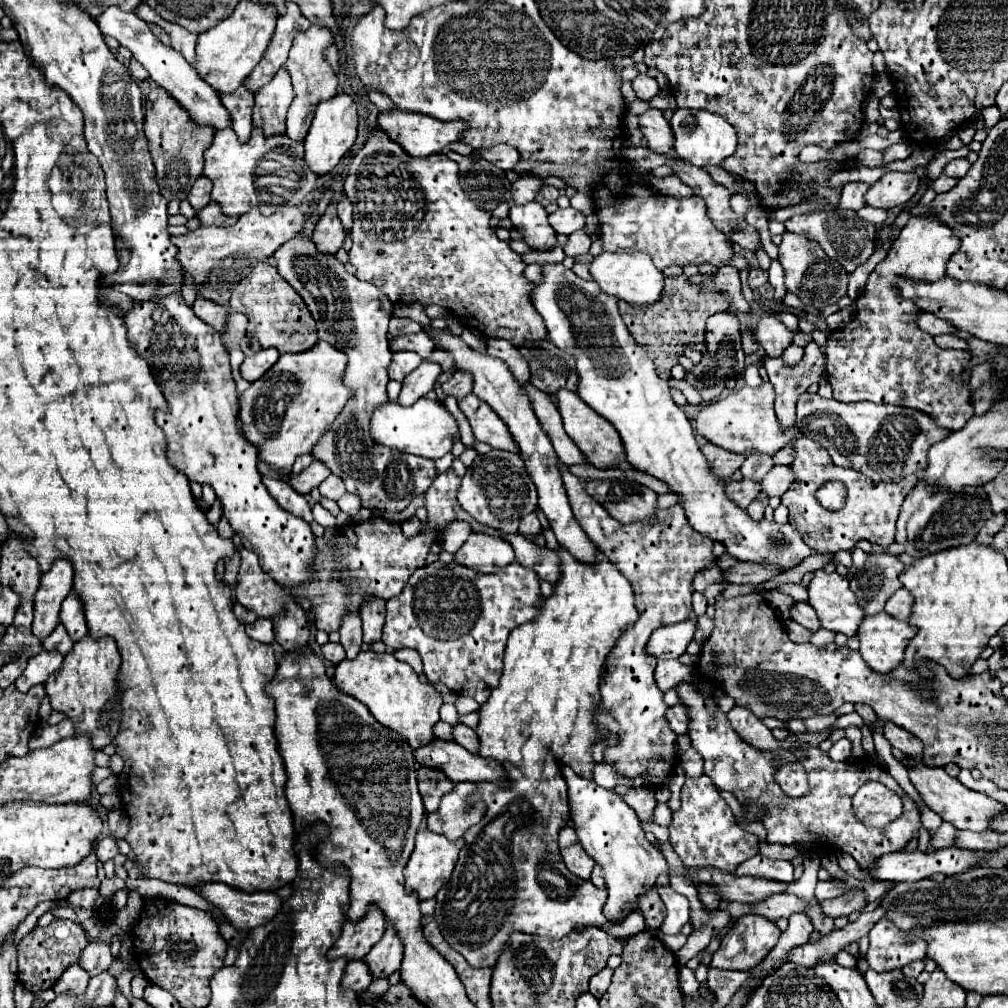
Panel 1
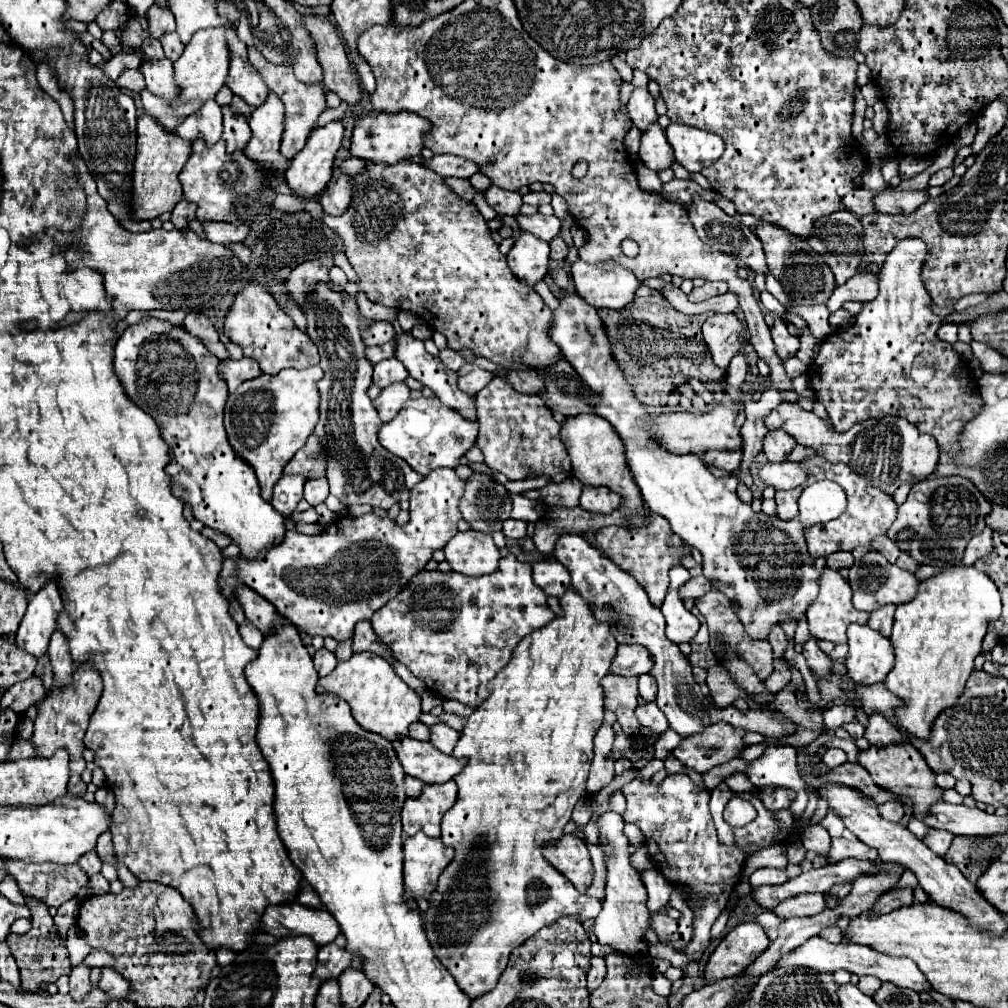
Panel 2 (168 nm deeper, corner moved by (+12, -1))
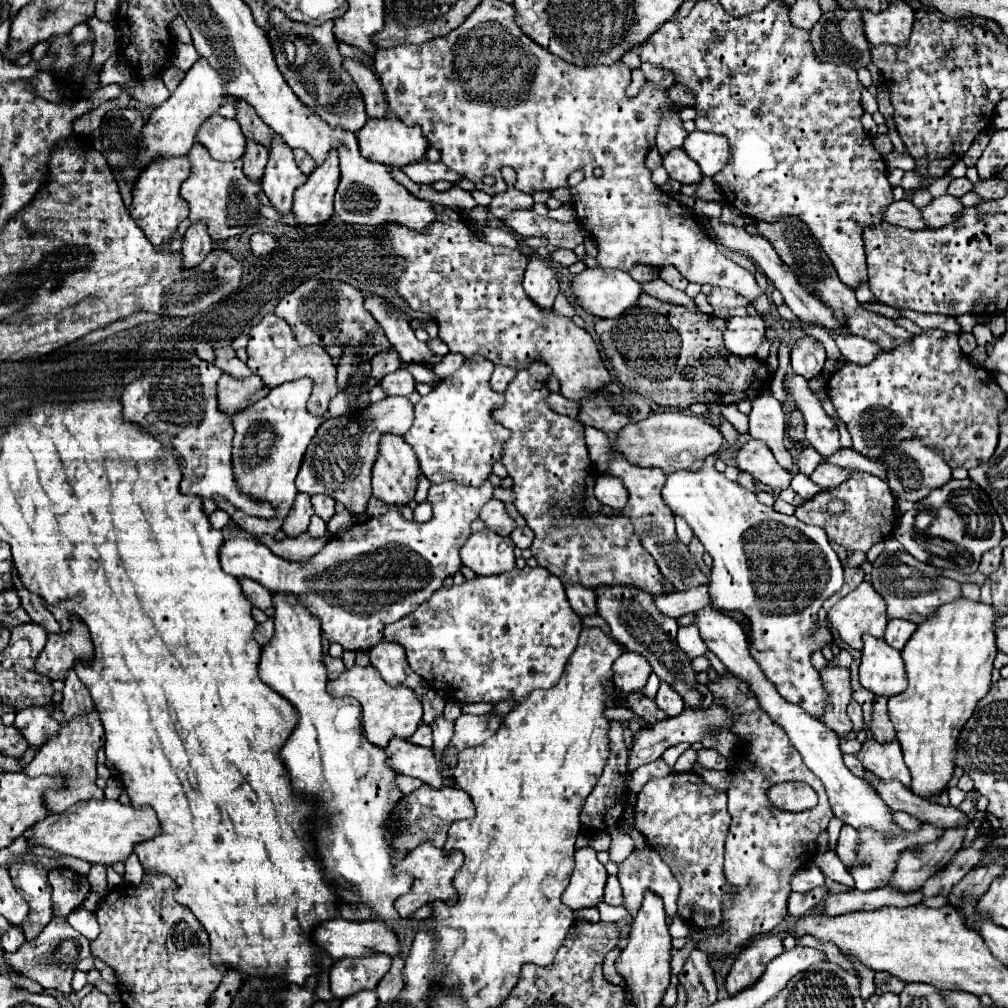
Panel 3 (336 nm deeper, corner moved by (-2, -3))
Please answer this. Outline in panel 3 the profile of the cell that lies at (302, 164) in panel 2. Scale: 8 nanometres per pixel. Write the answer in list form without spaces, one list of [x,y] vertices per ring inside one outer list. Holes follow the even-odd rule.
[[[332,150],[326,162],[314,168],[306,184],[300,186],[300,190],[296,190],[294,194],[292,214],[298,228],[316,226],[330,220],[330,216],[334,214],[334,192],[338,188],[338,180],[338,156],[336,150]]]

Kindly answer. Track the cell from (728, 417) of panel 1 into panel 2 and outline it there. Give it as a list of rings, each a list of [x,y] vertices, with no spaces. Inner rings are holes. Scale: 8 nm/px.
[[[716,404],[708,412],[664,412],[654,416],[654,434],[662,438],[664,448],[670,448],[678,454],[700,454],[708,450],[728,450],[736,452],[742,450],[744,440],[740,428],[736,426],[738,410],[734,406]]]

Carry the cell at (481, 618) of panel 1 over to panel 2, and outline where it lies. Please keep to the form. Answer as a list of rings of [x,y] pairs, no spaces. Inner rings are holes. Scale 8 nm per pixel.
[[[512,552],[500,558],[500,566],[486,576],[462,576],[458,572],[422,570],[412,576],[408,586],[390,602],[386,602],[372,616],[376,636],[392,650],[394,658],[410,668],[410,672],[424,680],[426,686],[442,698],[458,700],[476,708],[488,696],[488,680],[506,666],[518,640],[536,628],[542,628],[554,618],[546,604],[546,594],[532,580],[530,564],[520,562]]]

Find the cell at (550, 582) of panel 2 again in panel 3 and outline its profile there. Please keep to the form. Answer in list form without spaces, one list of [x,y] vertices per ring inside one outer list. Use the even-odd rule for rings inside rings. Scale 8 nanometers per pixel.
[[[566,586],[566,596],[578,616],[584,618],[584,616],[598,614],[594,590],[584,590],[584,586]]]

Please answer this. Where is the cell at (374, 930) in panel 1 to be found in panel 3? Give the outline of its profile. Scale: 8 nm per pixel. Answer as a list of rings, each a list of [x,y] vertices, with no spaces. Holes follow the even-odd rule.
[[[386,954],[370,958],[344,958],[330,970],[330,990],[344,1000],[362,990],[374,990],[382,976],[390,970],[392,958]]]

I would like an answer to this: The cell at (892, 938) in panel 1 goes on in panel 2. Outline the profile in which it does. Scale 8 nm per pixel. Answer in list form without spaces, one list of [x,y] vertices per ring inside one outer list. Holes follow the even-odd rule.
[[[860,976],[860,982],[858,982],[858,988],[866,994],[866,996],[872,996],[878,988],[880,988],[880,980],[874,978],[874,976]]]

